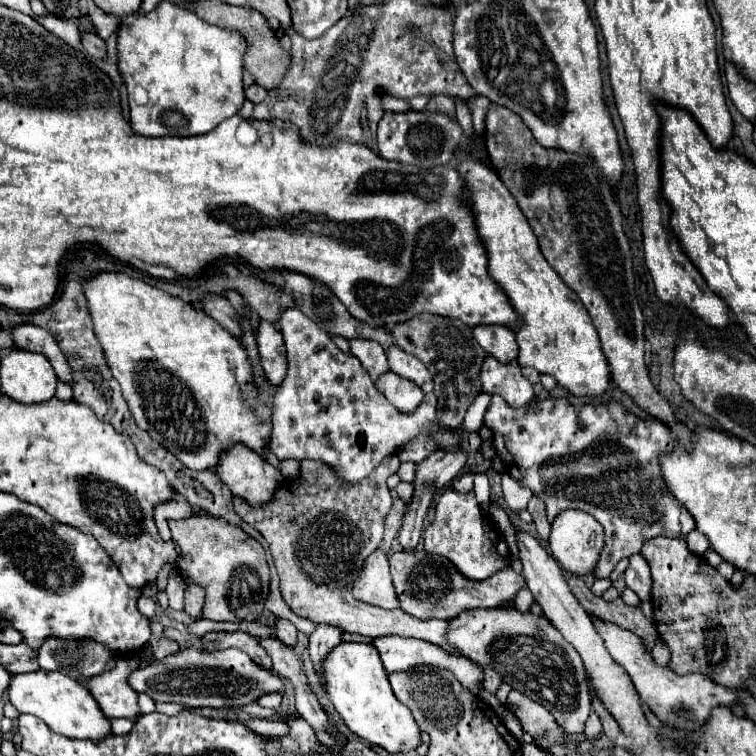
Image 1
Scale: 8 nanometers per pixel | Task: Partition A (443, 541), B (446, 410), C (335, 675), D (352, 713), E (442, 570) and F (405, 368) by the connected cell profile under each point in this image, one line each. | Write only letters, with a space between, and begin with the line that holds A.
A
B
C D
E
F

